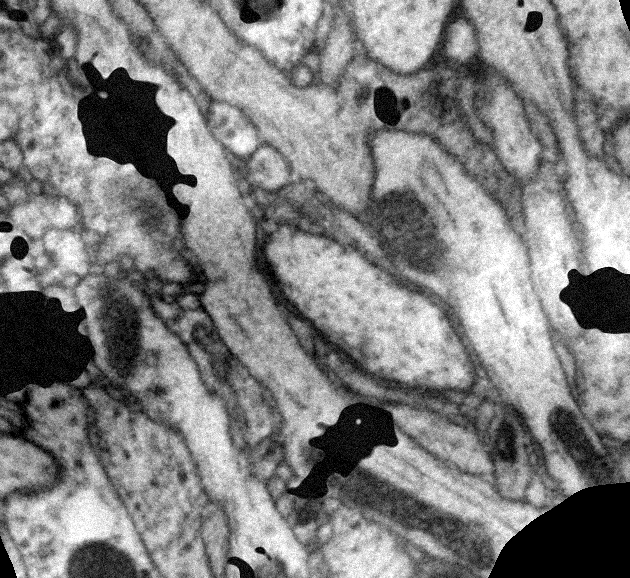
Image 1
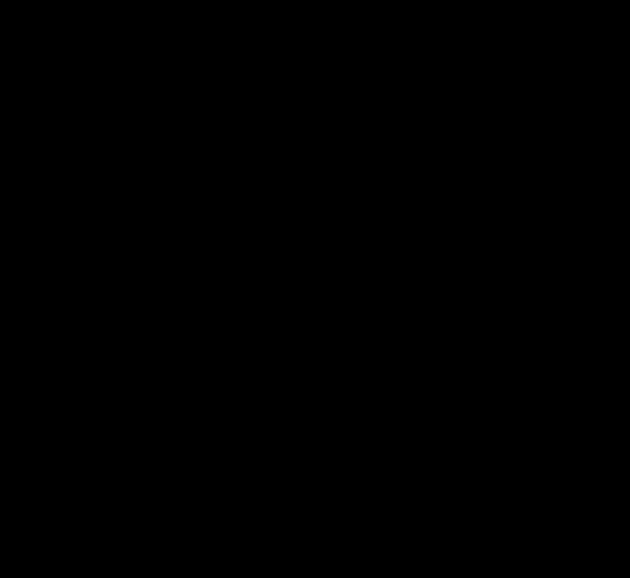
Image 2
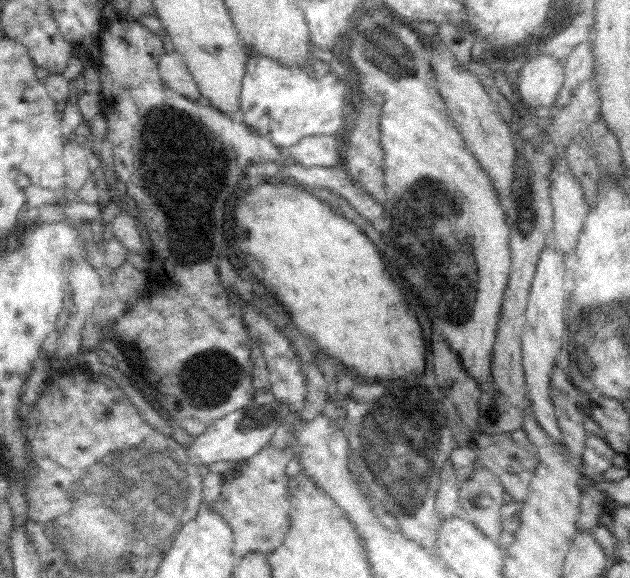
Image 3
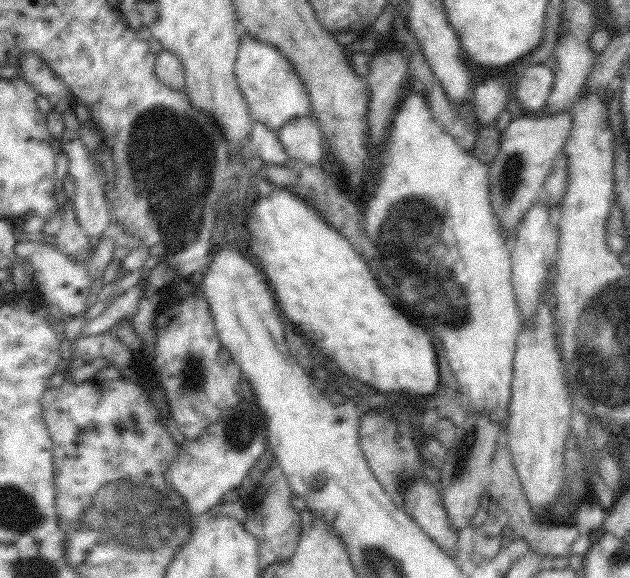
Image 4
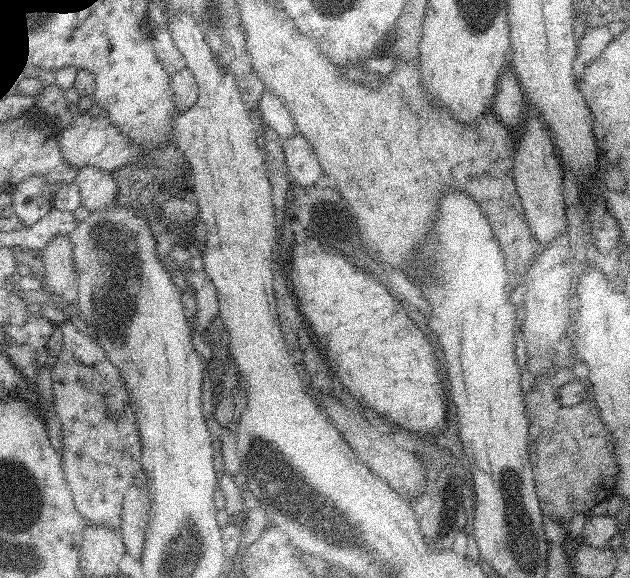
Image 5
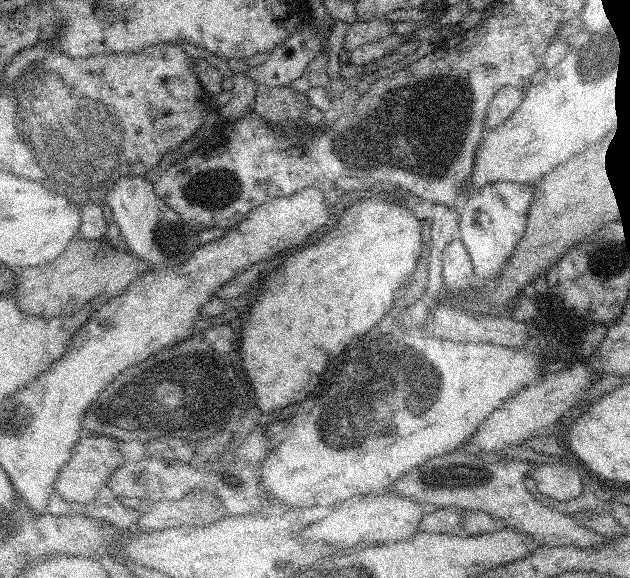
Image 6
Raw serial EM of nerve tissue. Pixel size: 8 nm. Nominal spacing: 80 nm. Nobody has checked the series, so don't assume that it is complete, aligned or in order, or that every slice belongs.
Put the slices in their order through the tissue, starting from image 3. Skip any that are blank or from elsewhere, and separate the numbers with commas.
3, 6, 4, 1, 5

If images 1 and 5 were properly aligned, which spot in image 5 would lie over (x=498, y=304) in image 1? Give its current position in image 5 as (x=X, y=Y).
(x=485, y=356)

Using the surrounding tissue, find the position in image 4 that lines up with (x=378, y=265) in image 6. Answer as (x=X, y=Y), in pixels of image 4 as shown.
(x=300, y=238)

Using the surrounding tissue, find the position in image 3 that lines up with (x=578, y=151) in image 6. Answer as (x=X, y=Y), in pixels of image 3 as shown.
(x=230, y=7)

